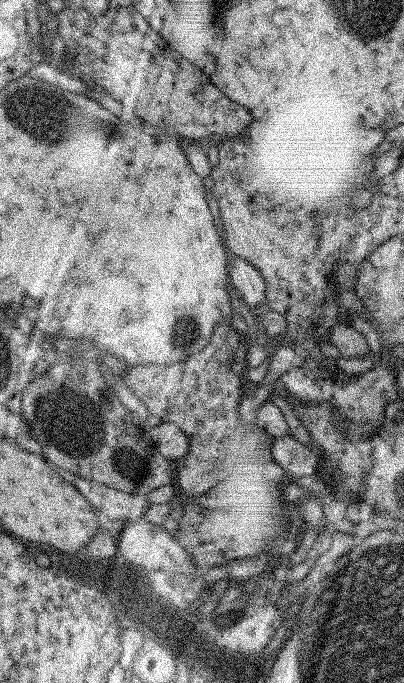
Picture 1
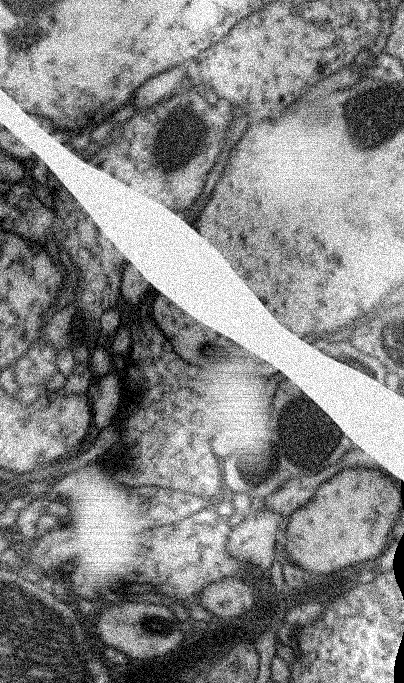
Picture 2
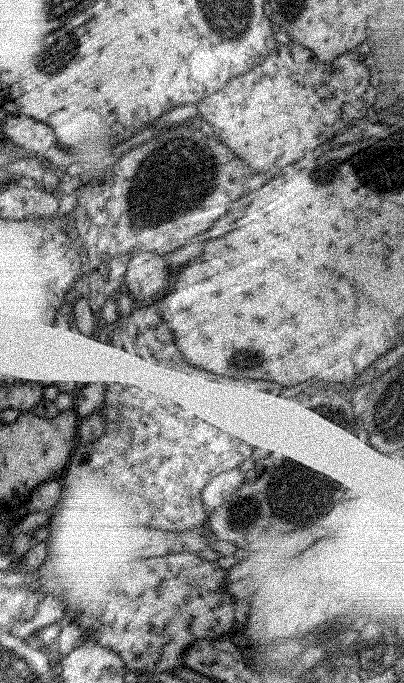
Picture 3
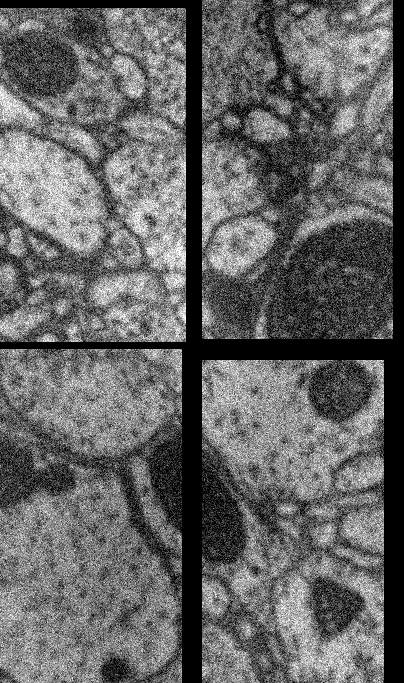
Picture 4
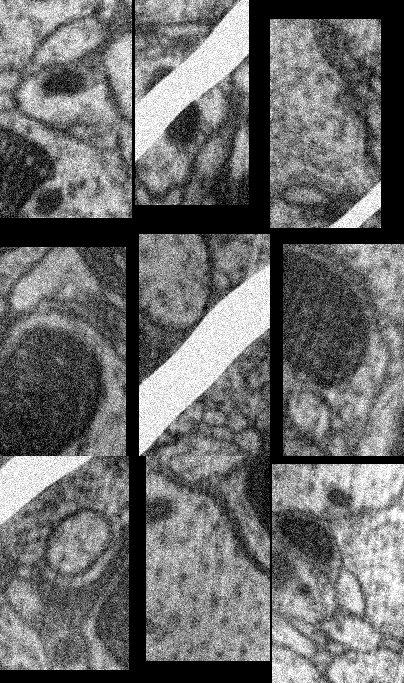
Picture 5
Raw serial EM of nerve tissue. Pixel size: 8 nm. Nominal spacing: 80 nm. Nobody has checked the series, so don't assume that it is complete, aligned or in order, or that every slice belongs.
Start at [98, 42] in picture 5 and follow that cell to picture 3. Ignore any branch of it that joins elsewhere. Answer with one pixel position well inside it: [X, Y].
[33, 137]

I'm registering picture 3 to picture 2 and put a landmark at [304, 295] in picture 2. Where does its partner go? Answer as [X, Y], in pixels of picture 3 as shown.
[315, 334]

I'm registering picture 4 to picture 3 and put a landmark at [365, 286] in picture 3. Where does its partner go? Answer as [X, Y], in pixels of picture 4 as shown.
[30, 608]

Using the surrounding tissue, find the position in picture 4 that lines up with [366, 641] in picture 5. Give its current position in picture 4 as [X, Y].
[140, 125]

